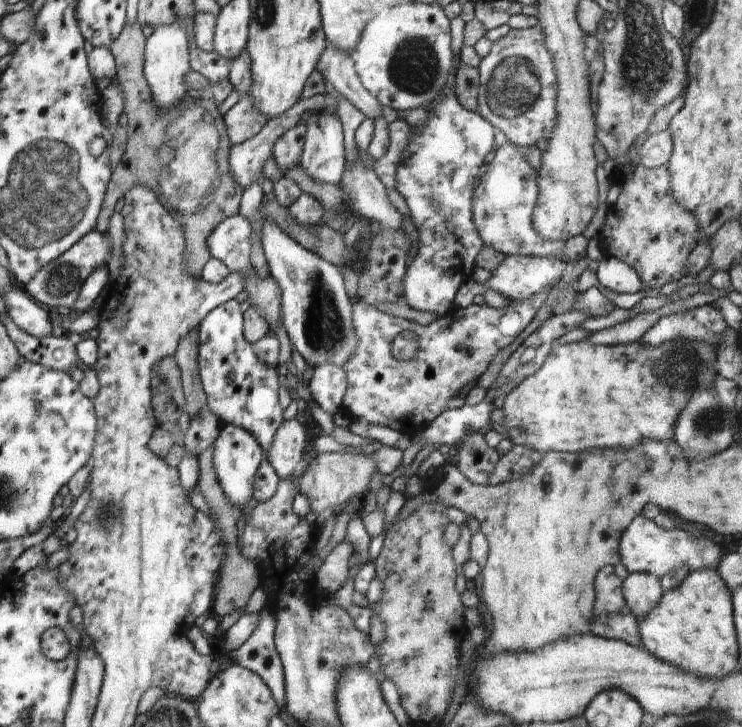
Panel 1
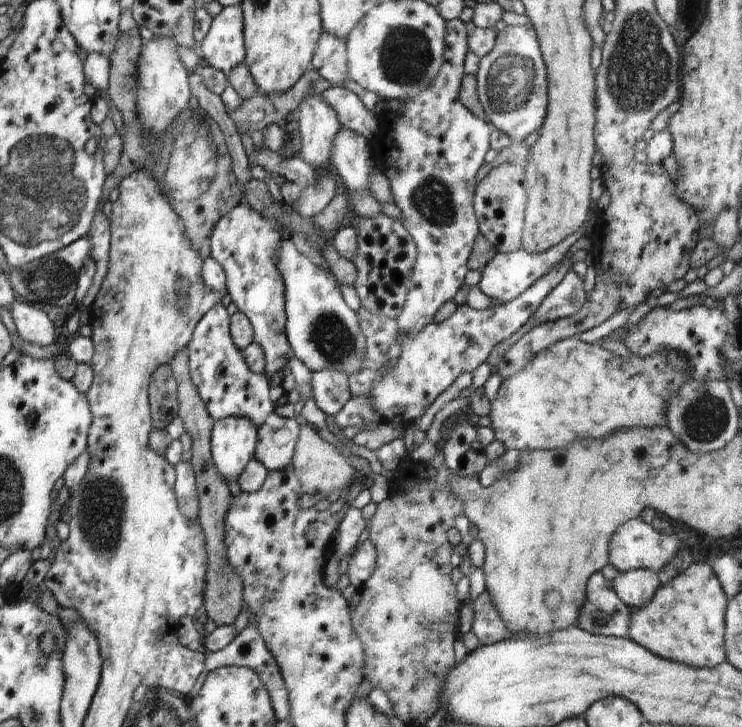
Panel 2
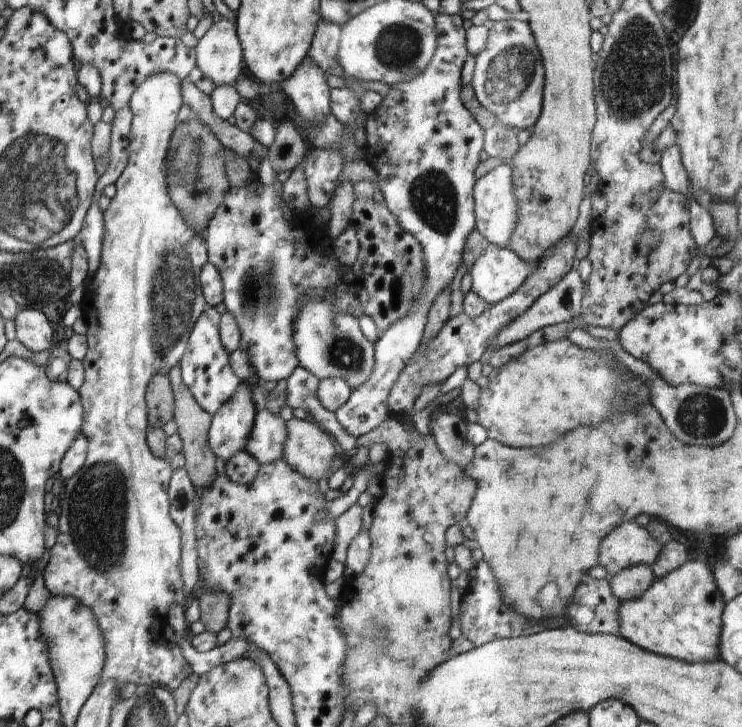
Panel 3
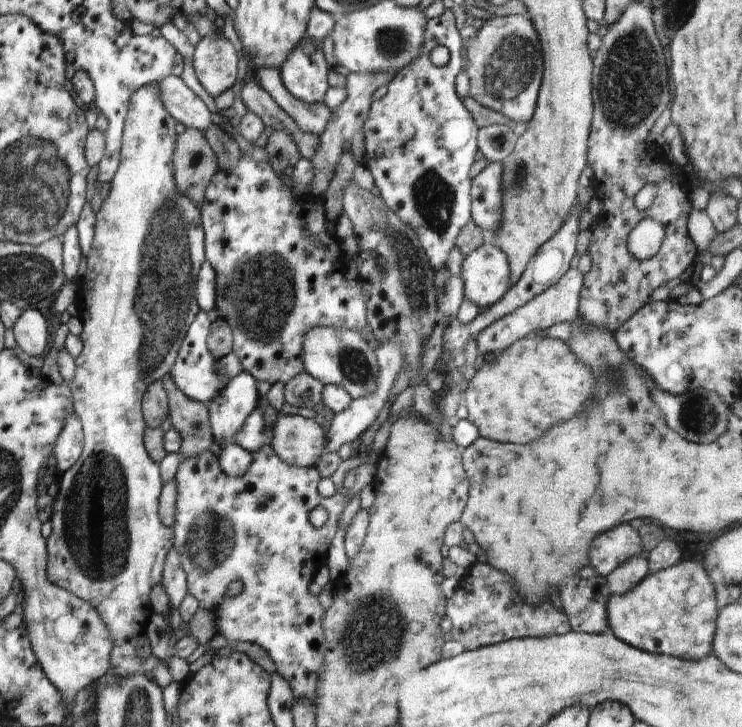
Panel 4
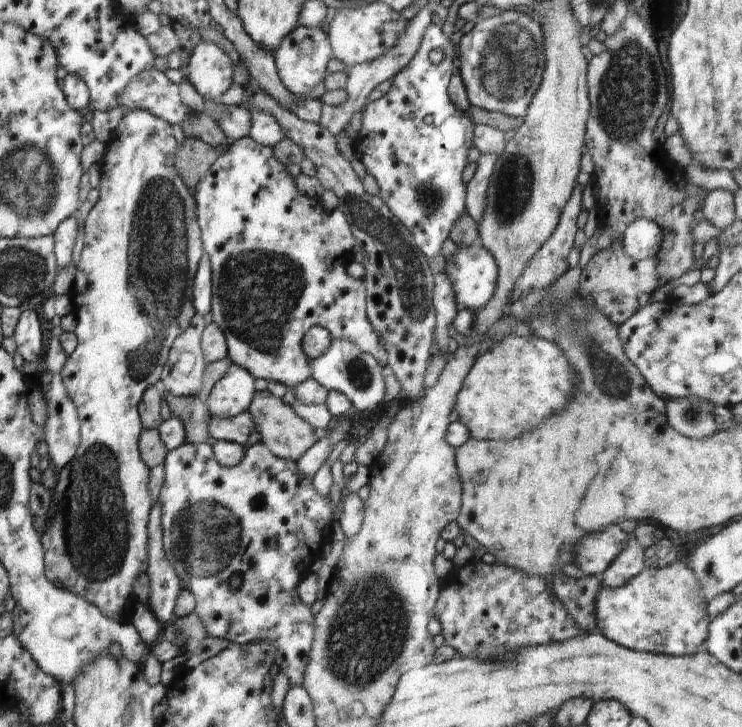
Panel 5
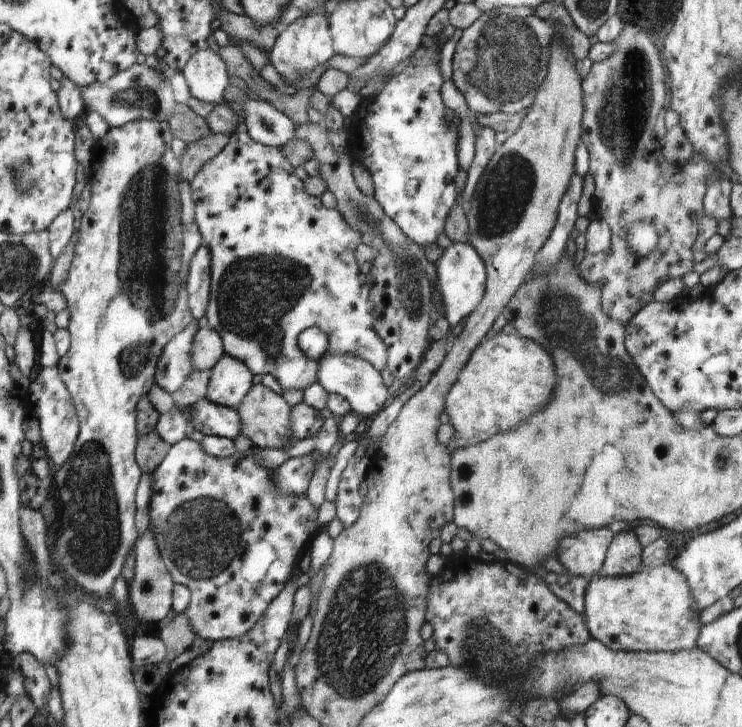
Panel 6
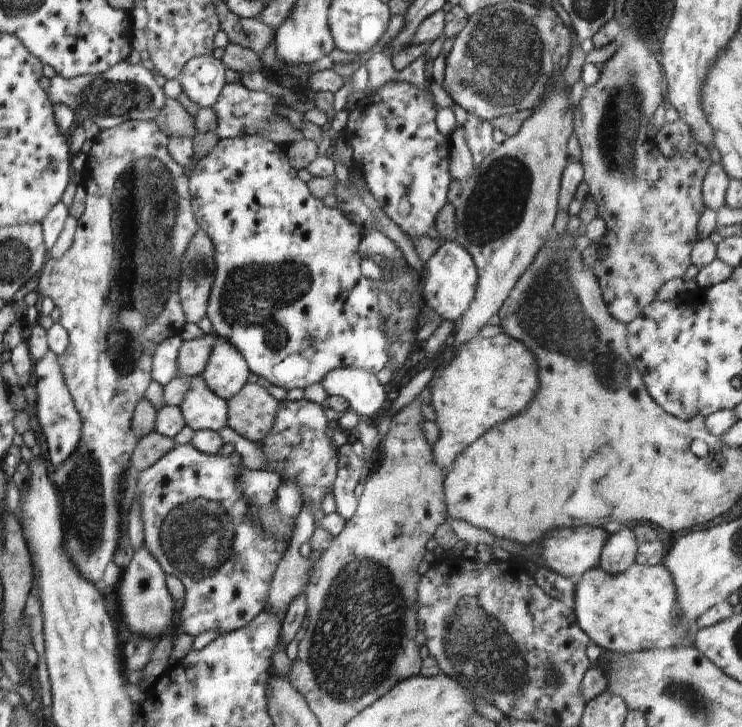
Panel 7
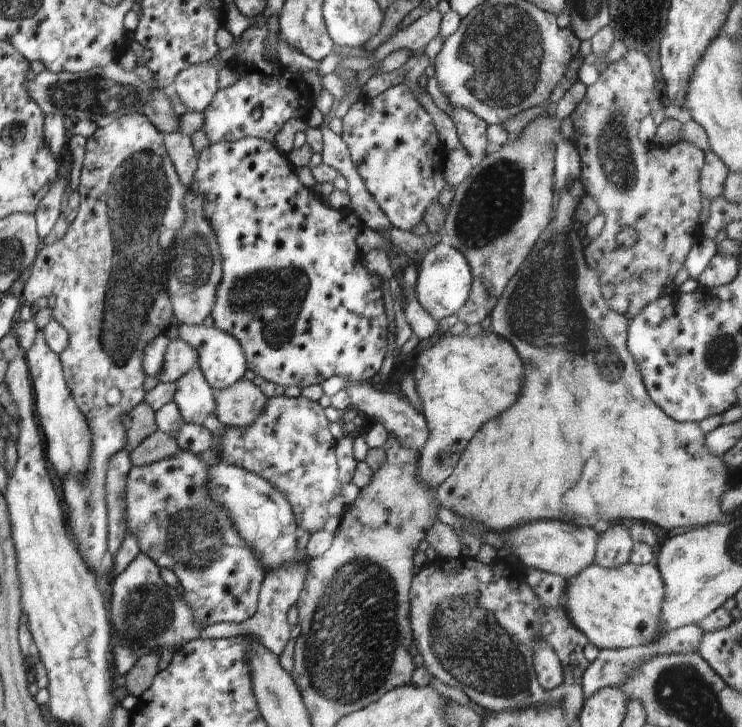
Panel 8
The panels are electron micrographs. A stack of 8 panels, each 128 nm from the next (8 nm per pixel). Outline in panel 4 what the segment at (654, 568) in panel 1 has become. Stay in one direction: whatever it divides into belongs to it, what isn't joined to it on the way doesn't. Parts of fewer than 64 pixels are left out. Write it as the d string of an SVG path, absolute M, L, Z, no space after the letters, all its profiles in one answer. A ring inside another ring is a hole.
M624 523L596 535L589 546L589 565L596 574L607 577L628 558L643 554L639 532Z

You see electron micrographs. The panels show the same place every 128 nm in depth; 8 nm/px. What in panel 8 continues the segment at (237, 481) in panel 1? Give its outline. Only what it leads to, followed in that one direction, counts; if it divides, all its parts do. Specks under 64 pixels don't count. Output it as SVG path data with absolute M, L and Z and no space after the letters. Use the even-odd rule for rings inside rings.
M205 325L179 326L179 338L184 339L197 352L197 365L201 368L206 382L213 389L223 389L232 386L239 378L244 376L248 369L247 356L240 343L231 334L225 333L216 327Z

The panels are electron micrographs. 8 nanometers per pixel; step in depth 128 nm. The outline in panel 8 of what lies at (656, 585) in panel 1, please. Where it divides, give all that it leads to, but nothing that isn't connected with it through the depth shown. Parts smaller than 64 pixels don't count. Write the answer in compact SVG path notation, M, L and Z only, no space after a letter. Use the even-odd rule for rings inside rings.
M610 524L598 537L593 562L605 569L622 566L629 561L634 543L624 525Z

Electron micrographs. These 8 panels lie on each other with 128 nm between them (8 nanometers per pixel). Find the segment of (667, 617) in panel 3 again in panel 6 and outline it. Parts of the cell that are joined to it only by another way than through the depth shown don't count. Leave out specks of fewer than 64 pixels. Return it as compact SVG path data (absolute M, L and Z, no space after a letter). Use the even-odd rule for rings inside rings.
M668 562L662 566L641 567L628 576L599 575L590 580L582 615L591 638L610 650L671 653L697 646L697 636L702 628L699 614L685 576Z

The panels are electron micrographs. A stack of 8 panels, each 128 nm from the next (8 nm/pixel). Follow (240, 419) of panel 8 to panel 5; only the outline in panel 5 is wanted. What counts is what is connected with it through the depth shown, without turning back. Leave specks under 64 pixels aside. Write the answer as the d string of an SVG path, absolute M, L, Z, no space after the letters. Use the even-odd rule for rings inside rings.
M268 389L254 393L254 398L247 411L254 421L255 430L260 433L260 442L264 443L268 450L278 458L296 462L317 441L313 426L302 420L289 404L274 397Z

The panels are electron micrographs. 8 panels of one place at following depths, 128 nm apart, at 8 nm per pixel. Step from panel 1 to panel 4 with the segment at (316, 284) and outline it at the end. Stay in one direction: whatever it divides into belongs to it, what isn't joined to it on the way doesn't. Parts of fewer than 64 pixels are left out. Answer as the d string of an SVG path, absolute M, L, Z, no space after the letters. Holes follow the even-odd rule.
M314 327L305 334L302 358L304 372L317 378L324 385L344 387L353 399L371 395L376 390L379 366L375 349L356 331Z

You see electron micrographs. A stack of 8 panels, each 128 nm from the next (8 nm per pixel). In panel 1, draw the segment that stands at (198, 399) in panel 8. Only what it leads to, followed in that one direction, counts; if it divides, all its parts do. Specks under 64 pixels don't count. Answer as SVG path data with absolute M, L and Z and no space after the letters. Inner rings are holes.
M296 419L283 420L265 454L266 460L279 479L286 478L294 472L294 468L302 460L310 438L306 428Z

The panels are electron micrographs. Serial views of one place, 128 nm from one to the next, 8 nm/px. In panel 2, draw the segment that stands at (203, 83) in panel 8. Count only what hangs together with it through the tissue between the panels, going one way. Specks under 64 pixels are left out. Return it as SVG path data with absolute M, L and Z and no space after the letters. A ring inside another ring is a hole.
M241 4L222 8L222 12L213 19L200 50L210 67L225 75L245 60L244 12Z

